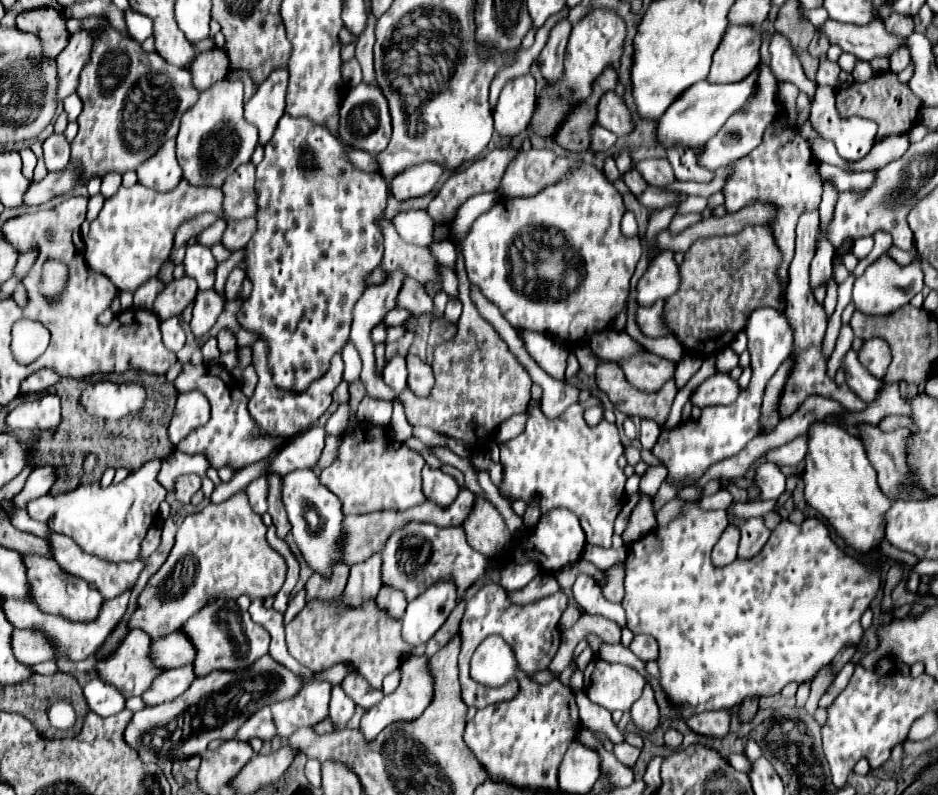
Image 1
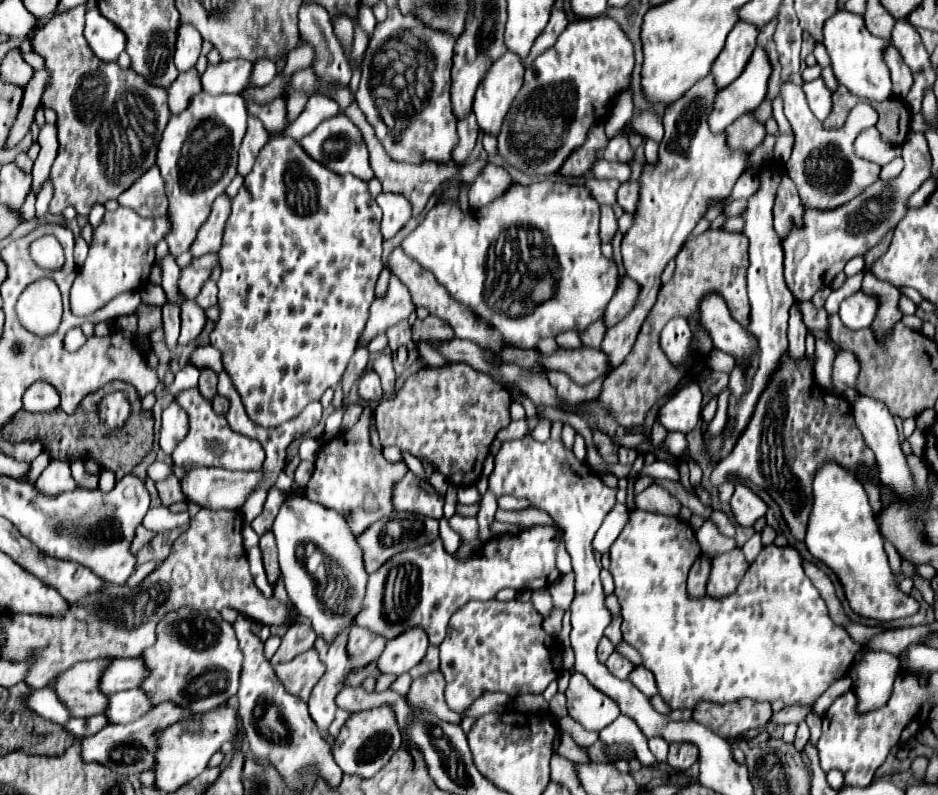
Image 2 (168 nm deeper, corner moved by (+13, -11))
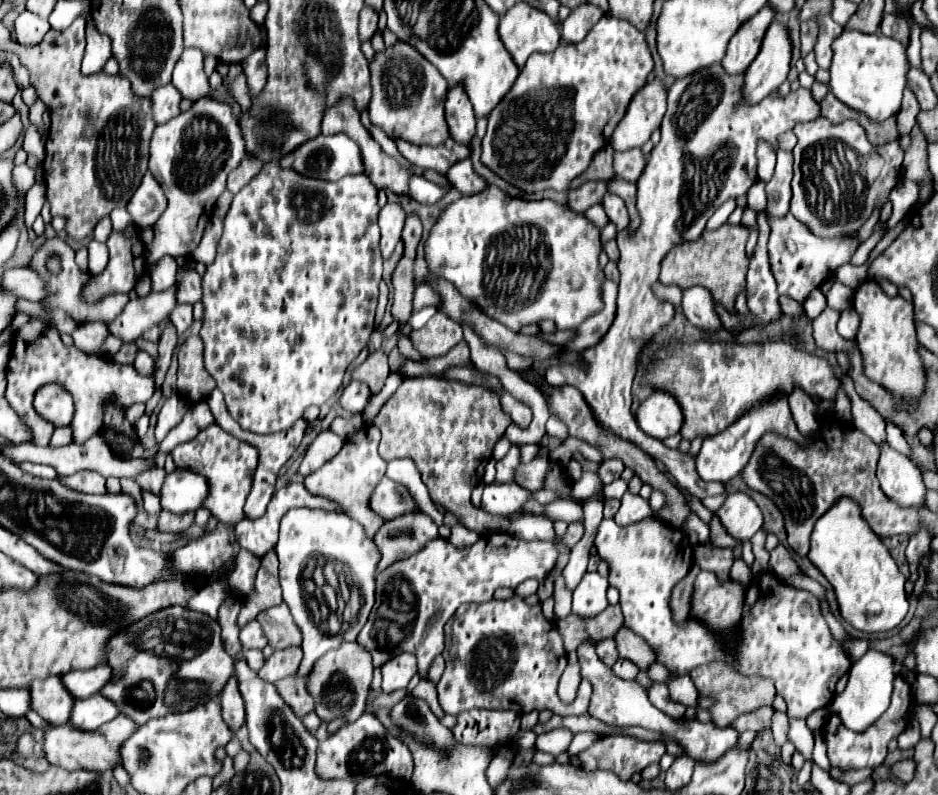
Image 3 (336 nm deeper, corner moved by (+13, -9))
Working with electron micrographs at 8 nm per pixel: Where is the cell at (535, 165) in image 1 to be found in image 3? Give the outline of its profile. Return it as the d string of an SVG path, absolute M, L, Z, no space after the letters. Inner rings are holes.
M465 158L465 160L459 160L455 162L445 178L451 182L451 186L455 190L459 190L463 196L469 196L469 194L477 194L477 190L483 190L485 188L485 182L473 172L473 166L471 166L471 160Z

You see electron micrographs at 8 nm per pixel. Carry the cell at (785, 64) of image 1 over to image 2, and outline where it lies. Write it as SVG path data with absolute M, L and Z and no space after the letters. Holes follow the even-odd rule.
M783 82L779 96L783 98L785 116L791 122L791 128L795 132L795 146L787 162L787 172L791 180L797 184L797 190L805 208L837 208L845 204L845 200L851 200L853 196L857 196L857 192L861 192L865 184L873 184L873 180L879 178L881 166L869 160L857 158L853 154L853 140L857 138L857 134L863 128L875 126L877 122L877 112L867 102L859 102L851 110L849 120L845 122L841 130L823 130L821 122L811 114L801 86Z

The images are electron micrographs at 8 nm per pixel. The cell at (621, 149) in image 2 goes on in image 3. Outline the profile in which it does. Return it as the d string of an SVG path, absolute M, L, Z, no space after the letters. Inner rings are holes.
M627 150L625 154L615 154L615 172L619 178L627 180L627 182L637 182L637 178L643 174L647 164L647 158L643 156L643 152L637 150Z

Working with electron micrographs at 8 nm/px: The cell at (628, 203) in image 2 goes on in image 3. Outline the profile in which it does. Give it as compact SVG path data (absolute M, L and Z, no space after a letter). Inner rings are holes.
M607 192L601 200L601 206L605 208L605 214L609 216L609 220L617 226L617 232L621 232L623 228L627 228L629 224L629 214L625 214L625 202L621 198L617 198L615 194Z

